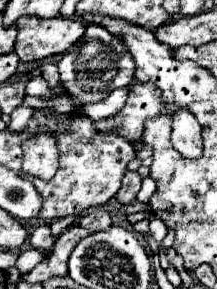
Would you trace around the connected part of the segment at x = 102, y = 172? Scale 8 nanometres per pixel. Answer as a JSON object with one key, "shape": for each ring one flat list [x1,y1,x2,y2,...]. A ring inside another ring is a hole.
{"shape":[[74,112,66,124,66,134,58,134,60,170,54,180,42,182,42,188,50,190,50,214,38,214,42,222,52,222,62,216,82,214,92,206,102,206,120,188,126,174,126,164,136,158,136,152,128,140,118,134,96,132,88,116]]}

